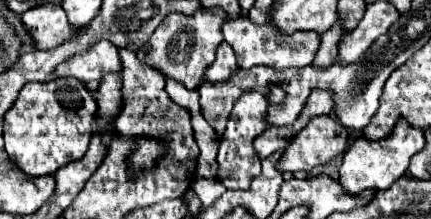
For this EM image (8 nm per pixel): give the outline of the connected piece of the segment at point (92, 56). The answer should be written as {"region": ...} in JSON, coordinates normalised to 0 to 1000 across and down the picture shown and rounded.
{"region":[[[218,192],[200,247],[176,247],[135,292],[125,347],[172,347],[190,374],[227,374],[246,329],[278,329],[274,219],[260,192]]]}

